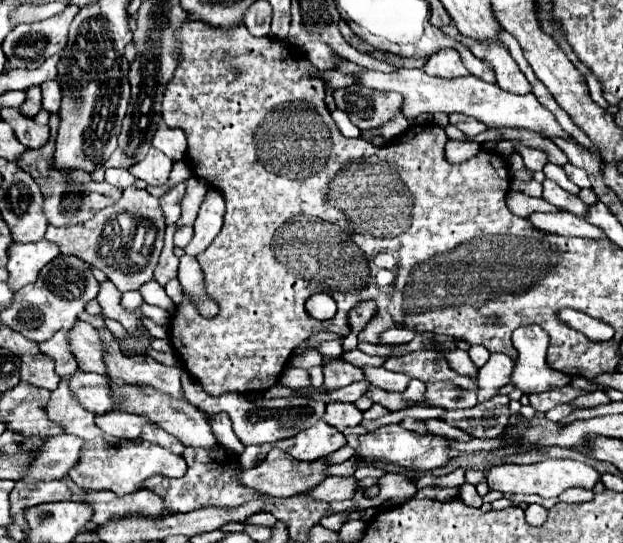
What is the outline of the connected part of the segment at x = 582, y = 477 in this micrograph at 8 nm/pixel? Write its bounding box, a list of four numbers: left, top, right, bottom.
[485,459,601,497]

